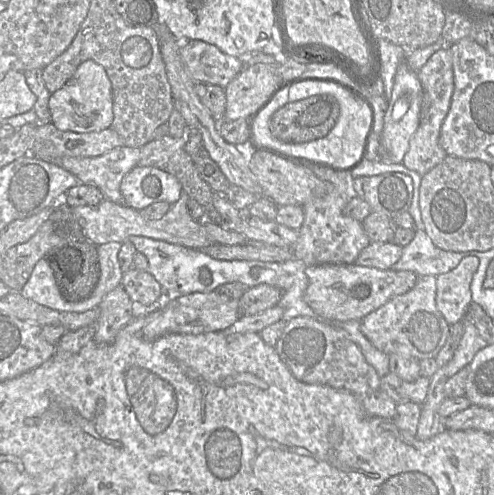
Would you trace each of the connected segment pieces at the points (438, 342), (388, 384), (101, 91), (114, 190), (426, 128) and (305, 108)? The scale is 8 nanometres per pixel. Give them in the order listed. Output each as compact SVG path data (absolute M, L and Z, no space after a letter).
M436 276L419 277L415 286L371 312L360 321L363 335L387 355L400 354L424 360L435 358L444 346L450 325L436 307Z
M389 372L381 378L381 389L397 404L413 402L420 406L426 399L430 378L420 375L415 381L408 382Z
M93 60L81 63L73 77L51 94L49 110L51 123L62 131L88 133L111 127L114 119L112 85L104 67Z
M121 146L96 157L63 157L54 164L72 173L80 183L98 187L106 199L124 204L121 181L138 165L140 150Z
M450 48L435 52L418 72L418 78L423 88L420 123L410 139L409 149L402 163L406 168L423 176L448 156L439 143L439 137L454 91L454 73Z
M317 94L285 104L271 116L269 127L272 135L284 143L306 143L328 135L336 125L340 112L340 104L333 95Z

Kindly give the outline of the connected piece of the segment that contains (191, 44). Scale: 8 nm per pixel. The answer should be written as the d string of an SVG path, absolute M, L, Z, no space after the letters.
M202 40L183 41L181 59L193 81L222 88L225 88L244 68L238 57L226 54L215 45Z

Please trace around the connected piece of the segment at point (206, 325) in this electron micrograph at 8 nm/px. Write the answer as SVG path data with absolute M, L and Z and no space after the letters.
M217 291L196 292L173 299L165 307L145 315L141 338L153 341L167 334L199 335L224 331L237 322L240 317L239 300L222 295Z

